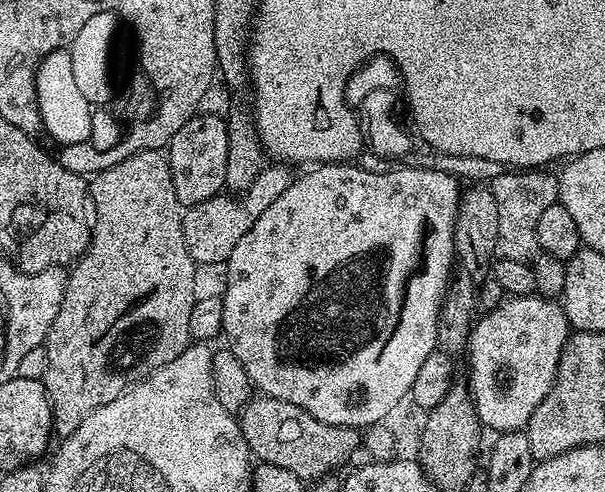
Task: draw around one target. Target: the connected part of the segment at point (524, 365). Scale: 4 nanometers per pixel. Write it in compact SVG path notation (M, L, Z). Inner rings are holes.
M534 295L531 297L511 297L506 296L505 302L502 305L494 304L488 311L493 315L493 321L501 321L501 365L505 365L505 369L501 369L501 425L505 425L505 428L501 433L515 432L517 430L524 430L528 425L531 415L535 415L535 409L539 407L539 403L543 403L543 399L553 390L553 384L557 378L557 368L559 367L559 359L561 358L561 352L563 347L569 341L569 335L571 332L571 326L564 308L556 300L548 297L542 297L540 295Z

